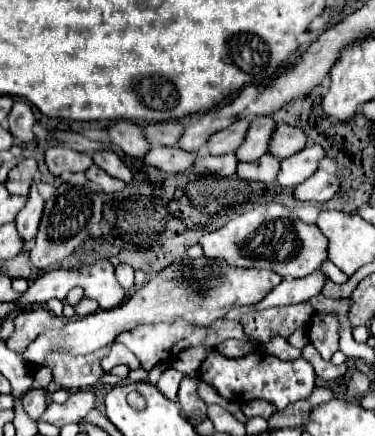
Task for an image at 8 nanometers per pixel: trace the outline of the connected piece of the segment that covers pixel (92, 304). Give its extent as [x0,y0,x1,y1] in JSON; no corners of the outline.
[74,297,99,317]

